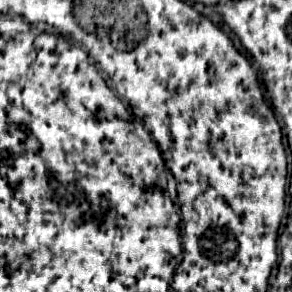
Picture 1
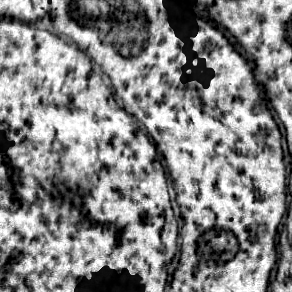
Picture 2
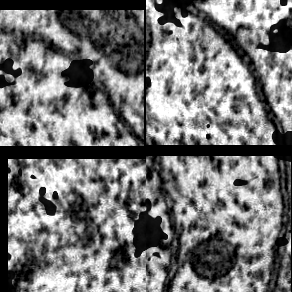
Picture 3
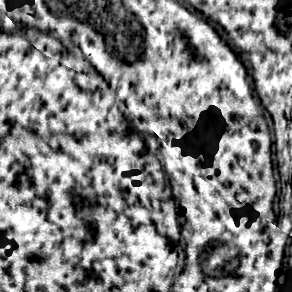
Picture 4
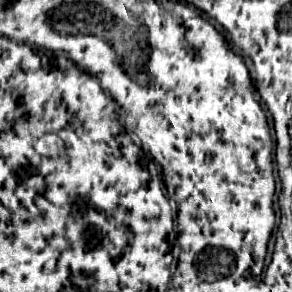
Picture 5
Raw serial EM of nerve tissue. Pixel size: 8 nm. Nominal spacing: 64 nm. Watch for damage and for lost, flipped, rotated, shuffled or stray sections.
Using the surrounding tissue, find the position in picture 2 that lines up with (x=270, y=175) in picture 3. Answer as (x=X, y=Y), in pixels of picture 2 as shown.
(x=271, y=166)

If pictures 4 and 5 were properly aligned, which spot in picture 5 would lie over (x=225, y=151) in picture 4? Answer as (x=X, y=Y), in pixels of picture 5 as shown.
(x=227, y=149)

